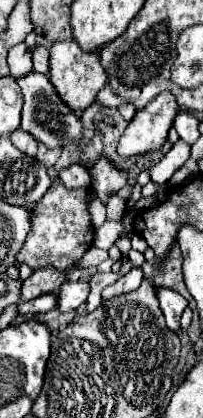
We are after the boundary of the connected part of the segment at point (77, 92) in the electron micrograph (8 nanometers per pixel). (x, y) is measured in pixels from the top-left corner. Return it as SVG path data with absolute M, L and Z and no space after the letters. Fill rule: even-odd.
M75 39L53 43L53 47L51 47L51 71L49 71L49 77L53 77L53 85L57 87L61 99L73 111L87 109L95 101L97 93L107 83L107 75L105 75L105 69L101 65L99 53L97 51L85 51L85 49L81 49Z

